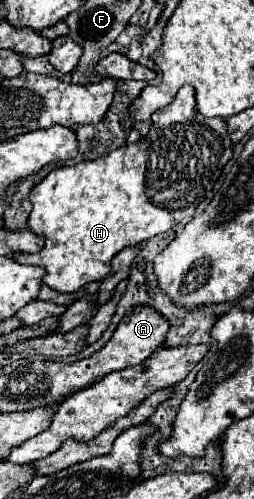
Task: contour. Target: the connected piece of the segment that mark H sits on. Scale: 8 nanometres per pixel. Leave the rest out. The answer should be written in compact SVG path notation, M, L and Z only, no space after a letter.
M183 85L173 103L153 113L153 123L147 137L135 143L125 143L109 151L107 155L83 161L73 167L53 169L39 185L29 193L31 215L29 229L45 237L45 245L35 255L19 255L23 263L45 267L47 275L43 283L59 293L75 293L91 281L101 281L111 271L111 259L125 247L133 247L149 241L151 237L173 229L183 219L191 219L197 205L207 197L223 167L233 157L233 143L223 119L207 119L195 107L195 89Z

